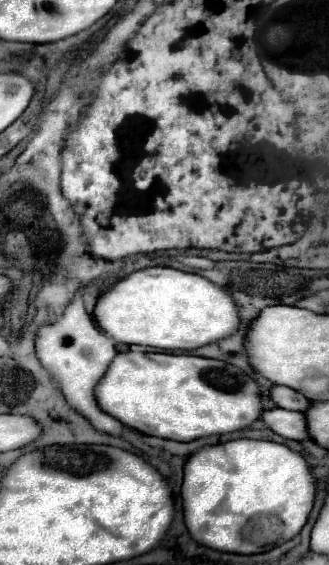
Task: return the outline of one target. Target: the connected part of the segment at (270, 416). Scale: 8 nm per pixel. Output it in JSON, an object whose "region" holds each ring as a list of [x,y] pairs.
{"region":[[[274,408],[274,410],[266,410],[262,414],[264,422],[280,436],[290,438],[290,440],[310,440],[308,434],[308,424],[302,412],[292,412],[292,410],[282,410],[282,408]]]}

